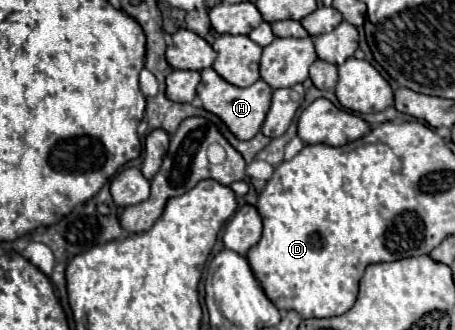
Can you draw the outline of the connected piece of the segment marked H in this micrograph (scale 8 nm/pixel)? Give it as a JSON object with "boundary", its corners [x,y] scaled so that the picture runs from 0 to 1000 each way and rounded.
{"boundary":[[[468,206],[442,212],[442,248],[433,261],[433,297],[442,303],[442,321],[473,345],[525,424],[552,424],[569,394],[582,364],[582,345],[596,315],[596,267],[587,248],[565,242],[547,267],[521,267],[503,248],[495,248]]]}

